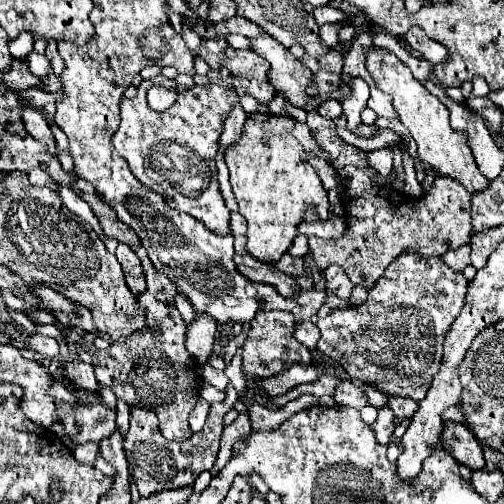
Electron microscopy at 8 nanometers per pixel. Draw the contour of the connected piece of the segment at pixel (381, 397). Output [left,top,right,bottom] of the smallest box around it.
[351,379,387,409]

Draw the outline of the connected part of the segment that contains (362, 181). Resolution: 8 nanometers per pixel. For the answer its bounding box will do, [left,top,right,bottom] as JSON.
[309,129,473,287]

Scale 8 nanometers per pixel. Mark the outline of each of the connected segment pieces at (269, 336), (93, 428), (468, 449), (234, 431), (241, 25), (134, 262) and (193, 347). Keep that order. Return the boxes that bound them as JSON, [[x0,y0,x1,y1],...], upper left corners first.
[[243,311,311,377],[59,405,115,447],[441,421,485,469],[213,413,251,469],[211,15,261,39],[115,243,145,295],[187,315,217,365]]

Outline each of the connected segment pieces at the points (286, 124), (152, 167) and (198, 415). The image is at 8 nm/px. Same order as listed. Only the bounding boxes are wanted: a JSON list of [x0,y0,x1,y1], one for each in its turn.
[[225,113,329,263],[113,47,277,235],[189,397,209,431]]

